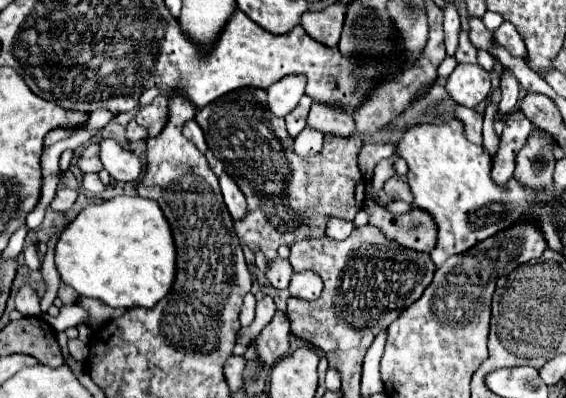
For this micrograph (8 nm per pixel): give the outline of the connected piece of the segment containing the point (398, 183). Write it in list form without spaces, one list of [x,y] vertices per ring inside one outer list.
[[[402,175],[390,177],[390,179],[384,183],[384,191],[386,191],[388,199],[392,199],[392,201],[400,199],[400,201],[412,203],[412,191],[408,189],[408,181],[406,181],[406,177],[402,177]]]

